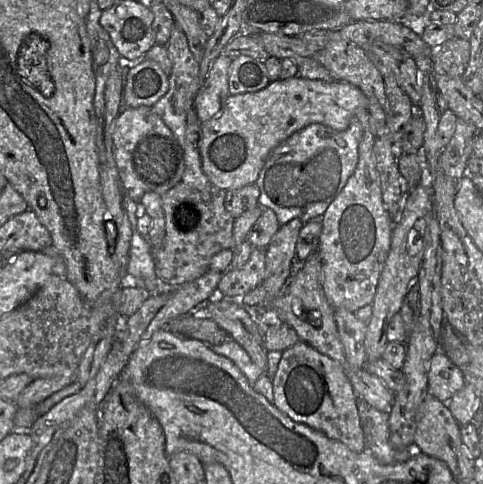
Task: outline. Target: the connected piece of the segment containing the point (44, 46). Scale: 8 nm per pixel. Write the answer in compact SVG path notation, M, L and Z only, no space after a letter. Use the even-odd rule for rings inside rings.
M37 33L23 41L18 53L18 73L43 96L50 97L55 85L47 69L49 42Z

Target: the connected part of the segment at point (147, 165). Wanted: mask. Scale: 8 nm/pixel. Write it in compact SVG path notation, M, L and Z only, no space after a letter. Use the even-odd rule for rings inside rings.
M123 107L115 121L113 150L123 192L137 203L147 192L166 193L182 180L183 150L161 117L151 107Z

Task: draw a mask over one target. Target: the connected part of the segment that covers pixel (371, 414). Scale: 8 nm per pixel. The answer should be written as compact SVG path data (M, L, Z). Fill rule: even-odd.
M358 398L358 412L368 449L381 464L397 464L407 461L414 453L420 452L412 444L406 449L394 448L389 440L389 413L379 411Z

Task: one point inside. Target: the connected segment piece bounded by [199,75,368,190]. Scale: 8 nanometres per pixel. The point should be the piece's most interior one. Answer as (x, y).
(234, 145)

